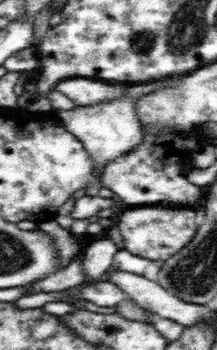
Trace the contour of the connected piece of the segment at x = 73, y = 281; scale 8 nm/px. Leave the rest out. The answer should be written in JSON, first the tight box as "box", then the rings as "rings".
{"box":[26,258,84,294],"rings":[[[74,258],[70,265],[61,268],[54,274],[47,275],[44,279],[32,282],[26,289],[26,294],[59,292],[79,286],[84,282],[84,270],[82,269],[84,269],[82,259]]]}

